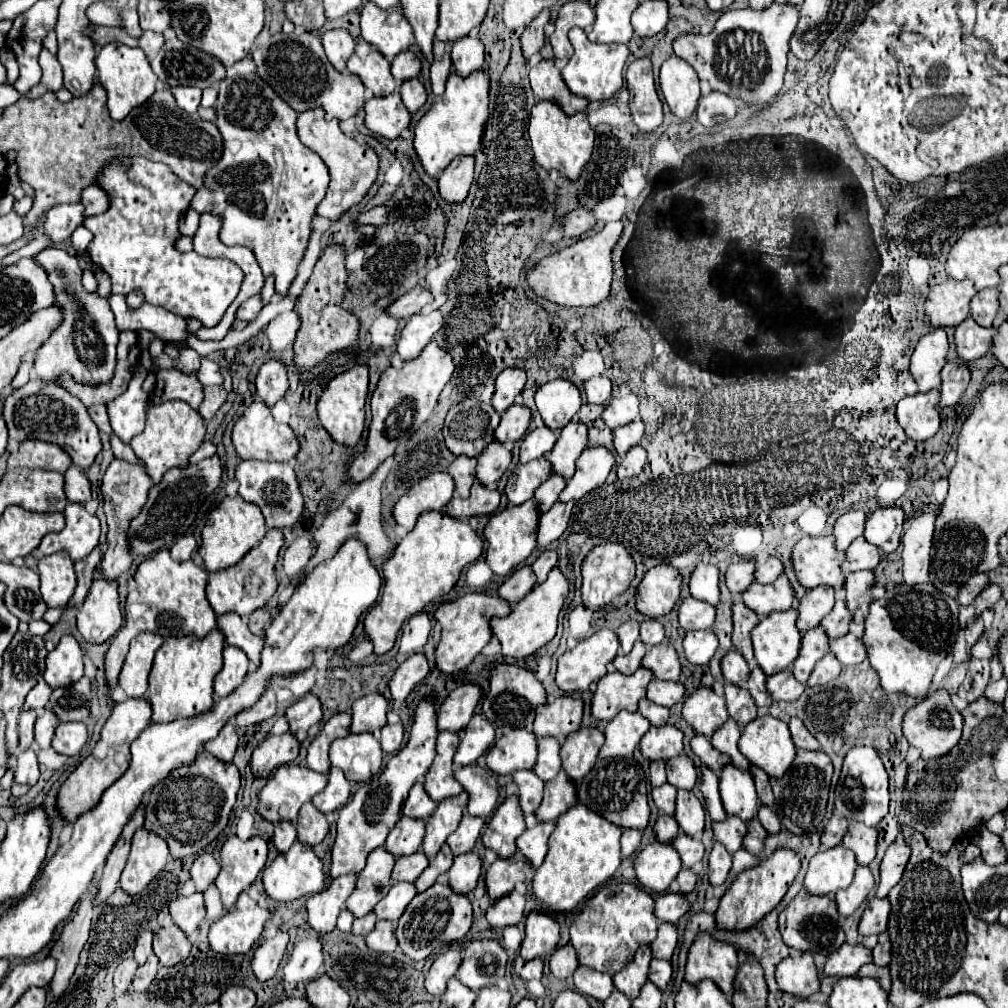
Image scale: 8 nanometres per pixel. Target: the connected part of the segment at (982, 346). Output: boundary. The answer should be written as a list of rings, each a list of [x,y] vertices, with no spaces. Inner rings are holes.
[[[966,318],[954,334],[956,354],[960,360],[976,360],[990,350],[990,342],[996,334],[996,328],[982,328],[972,318]]]

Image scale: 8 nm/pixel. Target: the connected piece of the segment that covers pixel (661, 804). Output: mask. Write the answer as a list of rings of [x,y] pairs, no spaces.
[[[662,784],[652,790],[652,802],[656,808],[668,816],[674,816],[674,804],[676,804],[676,790],[670,784]]]

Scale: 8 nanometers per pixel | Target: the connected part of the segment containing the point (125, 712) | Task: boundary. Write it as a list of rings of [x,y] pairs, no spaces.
[[[126,698],[124,702],[114,706],[114,714],[104,724],[100,740],[94,746],[92,754],[68,776],[68,780],[62,784],[58,792],[58,808],[68,822],[74,822],[78,814],[84,814],[90,806],[98,804],[102,792],[128,770],[130,744],[150,724],[150,716],[152,716],[152,708],[146,698]]]

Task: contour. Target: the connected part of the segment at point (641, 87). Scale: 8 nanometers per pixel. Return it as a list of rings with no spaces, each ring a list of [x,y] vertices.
[[[648,58],[634,60],[626,70],[630,116],[642,132],[652,132],[662,124],[662,100],[654,88],[652,64]]]

